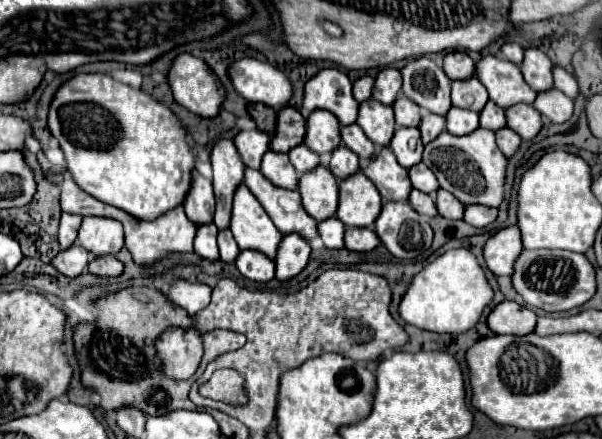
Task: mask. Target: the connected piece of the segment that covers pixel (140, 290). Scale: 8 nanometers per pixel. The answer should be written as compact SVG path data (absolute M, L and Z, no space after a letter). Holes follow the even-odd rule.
M145 286L123 288L115 294L107 294L95 300L95 322L77 324L73 330L75 356L81 368L81 382L87 388L93 388L101 396L103 410L117 410L121 406L135 406L147 414L165 414L179 408L195 410L197 406L189 400L187 394L191 384L205 372L205 366L221 356L223 352L237 350L245 344L245 336L231 330L213 330L203 336L205 354L197 372L189 380L169 380L159 372L159 360L155 358L153 342L169 326L189 326L189 314L181 308L173 308L159 290ZM163 312L163 316L161 316ZM147 324L147 334L145 334Z

